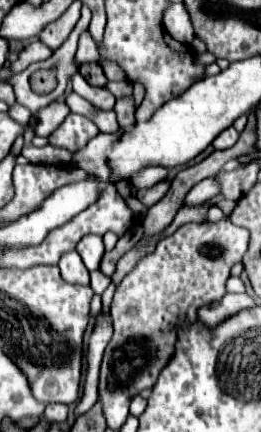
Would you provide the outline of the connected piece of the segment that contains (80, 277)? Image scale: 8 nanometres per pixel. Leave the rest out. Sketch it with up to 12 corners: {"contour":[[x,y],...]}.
{"contour":[[77,251],[59,259],[61,275],[67,283],[89,285],[89,271]]}

